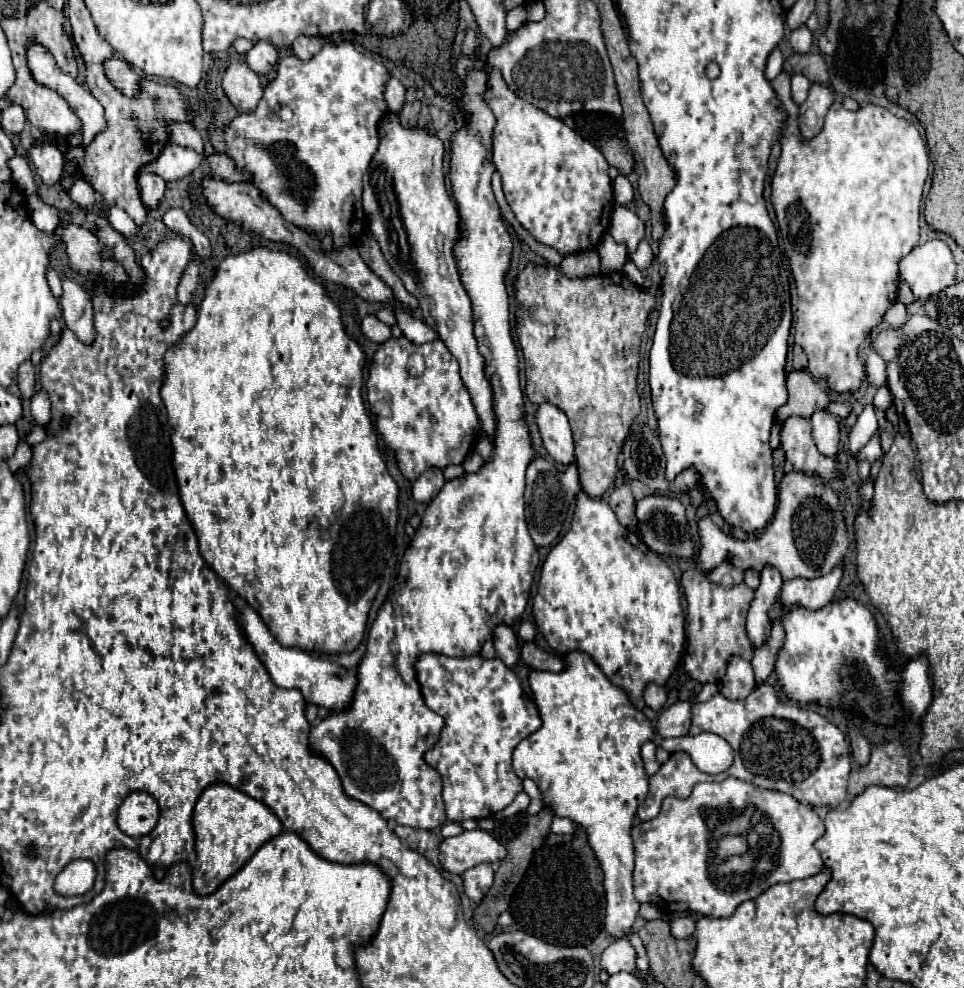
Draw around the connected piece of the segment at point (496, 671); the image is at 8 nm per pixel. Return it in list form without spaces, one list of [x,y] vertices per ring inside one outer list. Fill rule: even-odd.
[[[428,652],[418,656],[414,670],[426,706],[444,718],[444,728],[424,760],[442,776],[446,818],[462,822],[502,812],[522,792],[522,780],[512,768],[512,752],[542,726],[536,704],[524,694],[518,676],[498,658],[486,660],[480,654],[450,658]]]

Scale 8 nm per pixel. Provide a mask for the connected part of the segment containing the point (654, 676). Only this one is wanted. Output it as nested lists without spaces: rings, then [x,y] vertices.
[[[584,492],[578,494],[572,526],[566,536],[552,546],[538,582],[532,614],[546,642],[558,652],[586,652],[608,680],[622,688],[638,710],[644,708],[642,692],[648,682],[666,684],[684,646],[684,610],[682,594],[674,572],[660,554],[652,552],[636,532],[618,524],[616,514],[604,500],[592,500]]]

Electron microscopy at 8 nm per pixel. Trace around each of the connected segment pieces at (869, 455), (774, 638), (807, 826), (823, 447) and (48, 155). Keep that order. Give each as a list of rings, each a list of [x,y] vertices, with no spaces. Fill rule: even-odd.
[[[880,430],[870,438],[870,442],[859,452],[859,460],[868,460],[874,463],[878,458],[882,458],[882,448],[880,448]]]
[[[776,618],[772,622],[772,634],[768,638],[768,642],[760,648],[756,648],[754,652],[754,658],[752,658],[752,668],[754,668],[754,674],[756,674],[756,684],[762,684],[776,668],[776,660],[778,660],[778,654],[782,650],[782,644],[784,644],[784,628],[782,628],[782,618]]]
[[[726,778],[722,782],[700,782],[688,798],[668,796],[656,818],[632,828],[636,868],[634,868],[634,896],[638,902],[658,906],[662,912],[692,910],[704,916],[732,916],[732,912],[746,900],[760,896],[774,884],[802,880],[822,870],[822,858],[814,848],[814,842],[822,836],[822,820],[810,808],[800,804],[794,796],[754,788],[738,778]],[[748,806],[766,812],[774,828],[778,828],[778,846],[758,846],[758,854],[748,866],[740,866],[740,858],[748,846],[710,846],[710,834],[704,820],[704,810],[732,810],[742,812]],[[720,850],[724,852],[720,852]],[[770,850],[770,854],[762,854]],[[732,854],[736,860],[732,862]]]
[[[818,410],[812,414],[812,436],[822,454],[830,456],[830,454],[838,452],[840,424],[830,412]]]
[[[40,140],[34,142],[30,150],[30,160],[34,162],[36,174],[46,186],[56,186],[62,178],[62,168],[64,168],[64,158],[60,150],[52,144],[42,144]]]

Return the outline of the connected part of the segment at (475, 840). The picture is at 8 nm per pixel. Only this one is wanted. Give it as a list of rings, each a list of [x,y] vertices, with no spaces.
[[[486,830],[462,832],[454,838],[446,838],[440,844],[440,866],[450,874],[464,874],[468,868],[480,862],[498,862],[506,856],[506,848]]]

